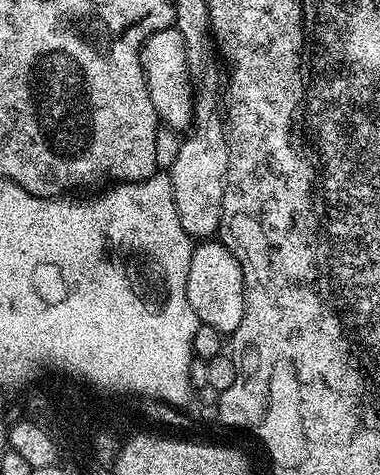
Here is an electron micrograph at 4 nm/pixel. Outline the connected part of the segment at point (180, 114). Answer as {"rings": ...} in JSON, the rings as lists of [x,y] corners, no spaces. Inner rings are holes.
{"rings":[[[177,26],[167,29],[159,29],[153,35],[147,37],[141,44],[141,68],[147,81],[147,93],[151,97],[151,105],[155,105],[155,113],[158,120],[164,126],[173,127],[176,131],[184,132],[193,121],[193,102],[195,100],[195,87],[191,82],[191,76],[187,69],[187,57],[183,53],[183,37]]]}

